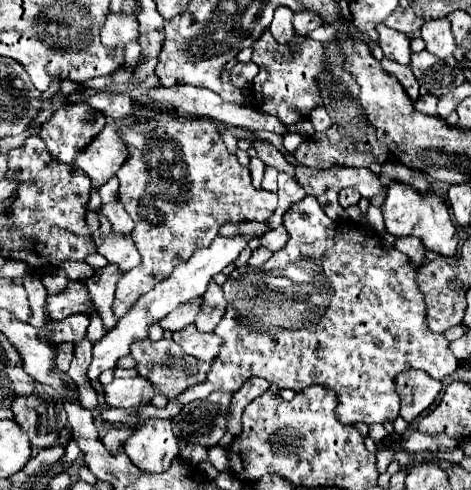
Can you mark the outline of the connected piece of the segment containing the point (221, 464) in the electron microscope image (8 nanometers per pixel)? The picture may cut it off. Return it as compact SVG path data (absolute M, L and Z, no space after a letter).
M222 446L208 448L208 460L212 462L212 466L214 466L218 472L228 472L228 470L230 470L230 464L228 464L228 450L222 448Z

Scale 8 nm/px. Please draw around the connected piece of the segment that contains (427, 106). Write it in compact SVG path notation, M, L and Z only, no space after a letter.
M424 94L420 96L416 102L414 102L414 108L422 114L428 114L428 116L436 116L436 104L438 104L438 98L432 96L432 94Z

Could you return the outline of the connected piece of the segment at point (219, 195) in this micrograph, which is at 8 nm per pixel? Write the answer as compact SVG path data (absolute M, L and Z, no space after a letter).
M162 110L134 126L122 126L122 140L126 144L128 156L116 174L120 180L118 200L124 204L124 210L136 224L132 230L132 240L142 256L142 264L124 274L118 282L112 306L116 318L122 318L142 294L150 292L180 262L188 260L194 250L208 246L224 222L264 222L278 204L274 192L258 190L252 186L250 170L240 166L236 156L226 150L218 126L210 118L178 118L172 116L170 110Z

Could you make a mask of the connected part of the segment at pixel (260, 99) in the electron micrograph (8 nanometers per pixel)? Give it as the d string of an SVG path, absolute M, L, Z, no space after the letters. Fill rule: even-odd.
M264 32L252 44L252 62L258 64L260 72L252 82L252 100L258 110L276 116L284 126L308 118L308 114L322 104L320 90L316 86L318 76L324 72L324 48L311 38L292 40L290 44L278 46L270 32ZM298 44L298 52L292 52Z

